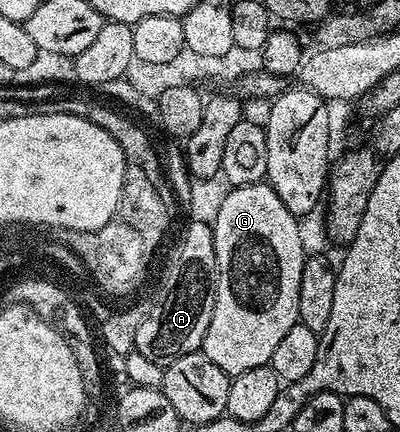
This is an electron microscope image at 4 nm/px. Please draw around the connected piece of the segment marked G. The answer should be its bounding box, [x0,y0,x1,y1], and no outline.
[202,184,303,378]

